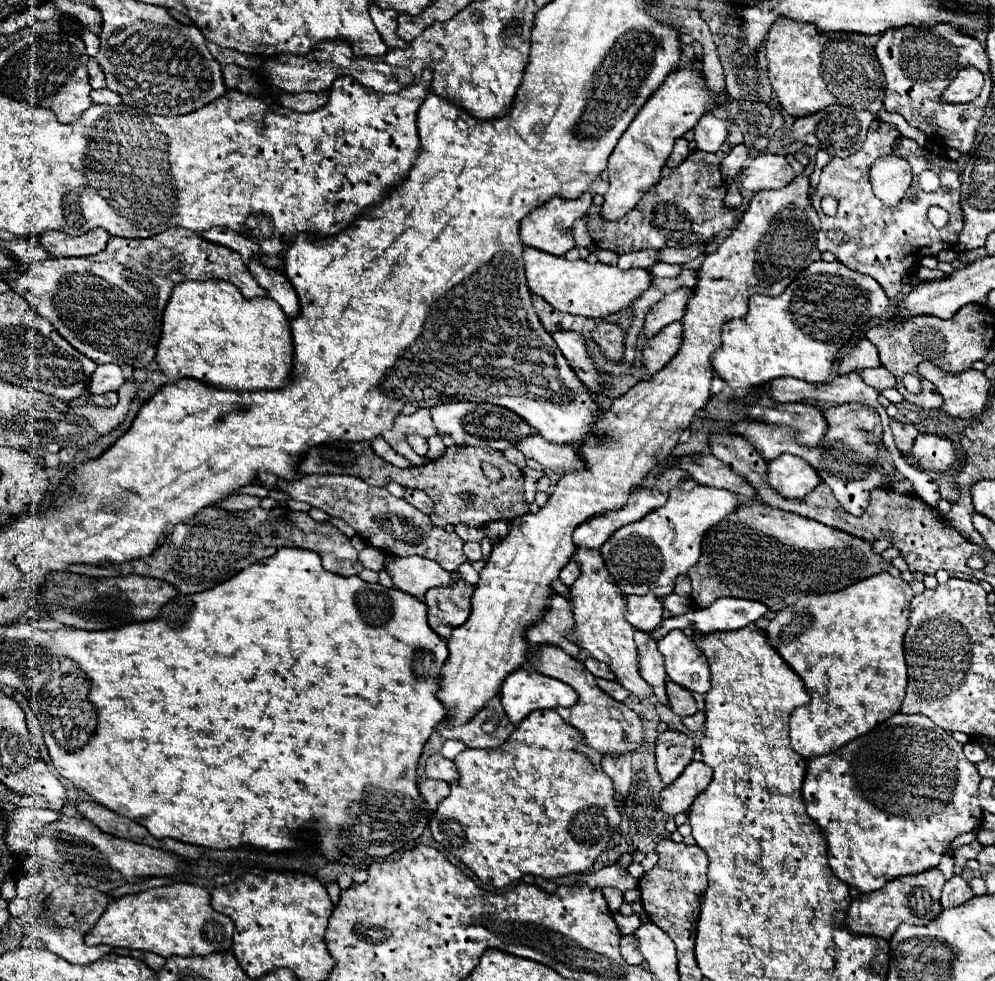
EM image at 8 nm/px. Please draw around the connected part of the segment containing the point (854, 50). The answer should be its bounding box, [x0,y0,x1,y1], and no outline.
[766,18,884,116]

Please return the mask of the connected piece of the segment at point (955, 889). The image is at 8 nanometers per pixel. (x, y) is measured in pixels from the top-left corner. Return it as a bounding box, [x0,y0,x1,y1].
[940,876,974,908]

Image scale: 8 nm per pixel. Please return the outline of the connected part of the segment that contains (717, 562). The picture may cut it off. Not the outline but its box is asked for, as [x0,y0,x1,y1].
[688,502,892,610]

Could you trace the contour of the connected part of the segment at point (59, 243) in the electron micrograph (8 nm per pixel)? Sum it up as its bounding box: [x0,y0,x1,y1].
[40,228,112,256]

